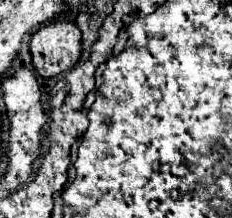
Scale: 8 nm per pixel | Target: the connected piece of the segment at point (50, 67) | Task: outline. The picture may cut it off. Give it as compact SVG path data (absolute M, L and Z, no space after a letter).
M57 20L43 26L31 38L33 66L43 78L73 68L81 56L81 32L75 24Z

